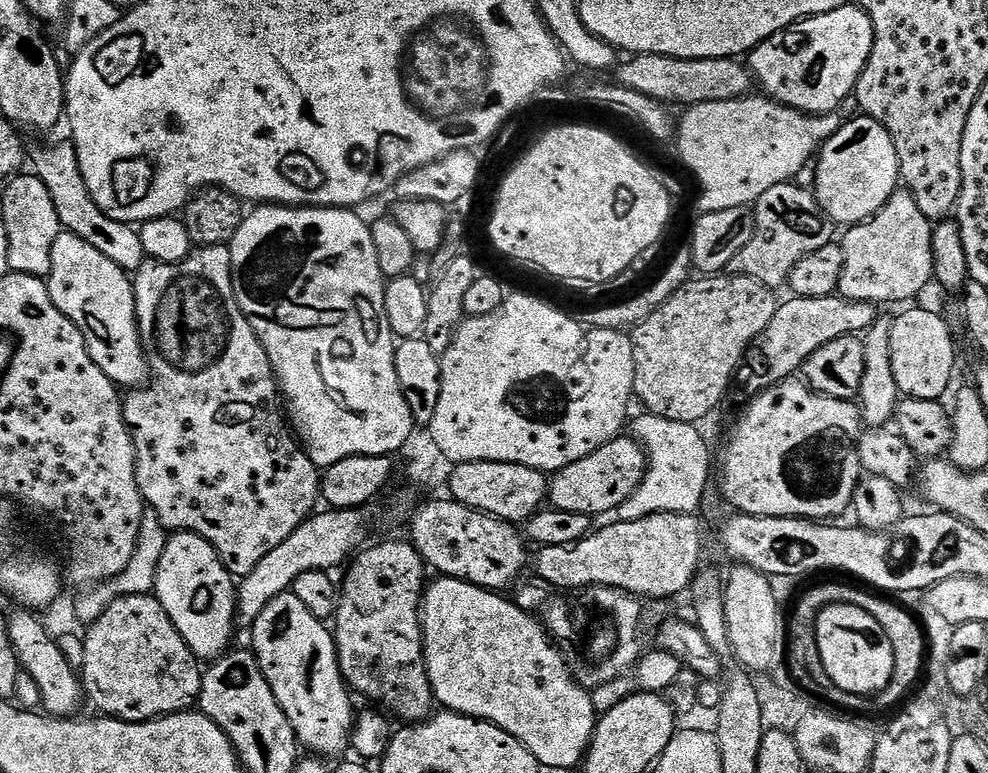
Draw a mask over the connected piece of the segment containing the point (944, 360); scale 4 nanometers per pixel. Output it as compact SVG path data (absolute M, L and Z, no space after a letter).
M908 306L904 313L893 319L890 330L890 362L894 362L894 382L898 382L901 397L909 400L940 400L952 384L952 371L956 368L956 344L948 324L928 308Z

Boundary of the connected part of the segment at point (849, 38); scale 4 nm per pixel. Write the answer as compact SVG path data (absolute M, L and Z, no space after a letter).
M849 2L838 10L801 18L795 24L764 40L751 52L747 53L746 64L755 83L765 88L763 91L779 104L797 108L810 115L822 115L824 112L835 112L844 99L856 91L856 83L866 66L874 46L874 26L859 3Z

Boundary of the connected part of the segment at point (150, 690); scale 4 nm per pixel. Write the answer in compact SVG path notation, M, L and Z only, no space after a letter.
M155 595L120 596L114 602L110 602L108 609L106 609L93 624L87 625L85 632L88 633L84 636L84 672L82 671L82 687L86 693L87 699L89 701L92 699L93 706L100 711L97 713L103 714L108 718L126 720L129 724L133 724L134 722L156 720L159 716L169 716L175 712L189 711L189 709L199 701L200 681L202 679L201 661L197 660L195 654L186 646L182 634L178 634L174 622L170 622L170 618L166 614L162 602L158 602Z

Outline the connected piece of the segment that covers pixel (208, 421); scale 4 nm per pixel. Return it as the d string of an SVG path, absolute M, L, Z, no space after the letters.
M206 245L193 247L192 253L177 264L163 264L157 260L148 260L134 273L136 290L136 321L140 327L140 341L144 347L144 357L148 359L148 370L151 376L147 386L129 391L123 397L124 421L132 435L136 451L136 477L138 490L142 494L145 505L162 522L169 532L193 532L206 538L216 547L220 561L231 572L233 577L243 578L275 550L282 546L304 520L309 519L317 511L318 501L322 496L322 472L300 447L291 427L286 423L281 401L278 399L276 375L272 372L270 358L262 346L260 339L254 334L244 311L238 306L234 286L232 285L232 259L228 253L229 245Z

